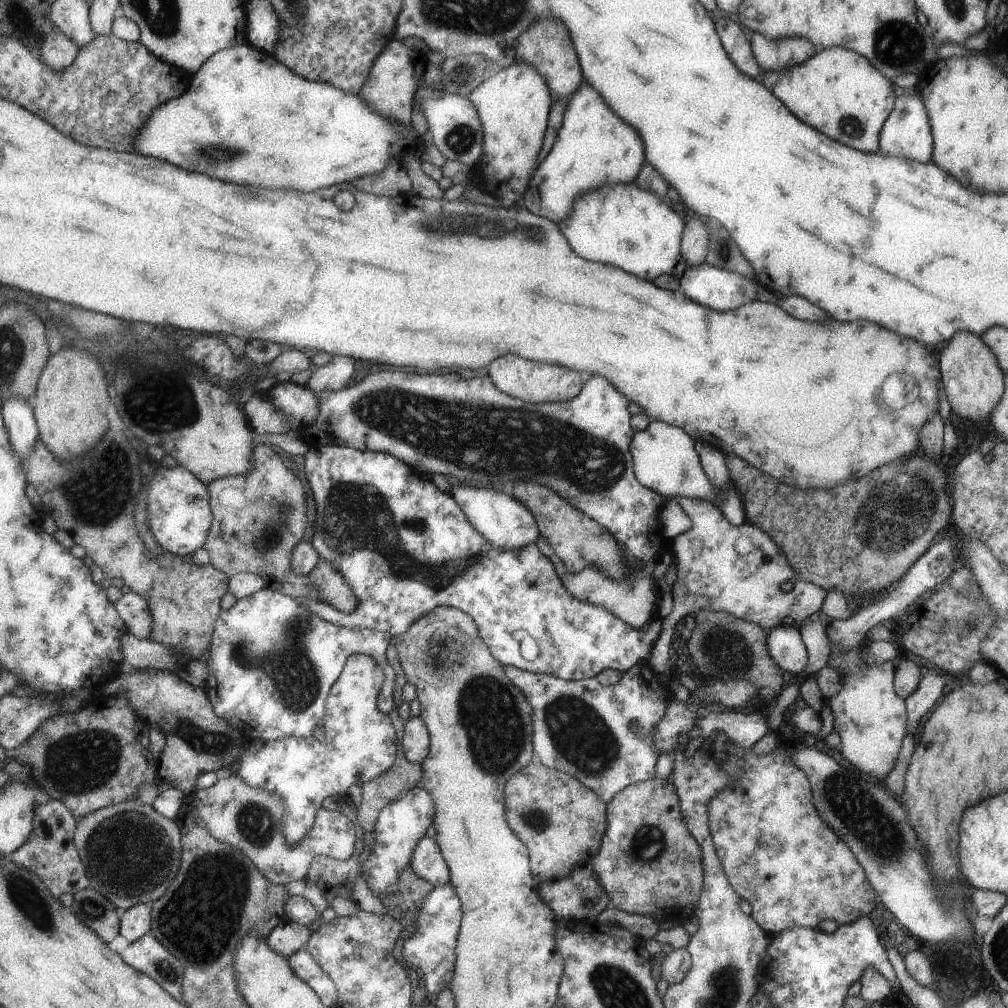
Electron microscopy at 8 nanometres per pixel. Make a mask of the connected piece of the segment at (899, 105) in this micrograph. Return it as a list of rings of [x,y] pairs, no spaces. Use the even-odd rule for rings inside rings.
[[[919,92],[897,96],[896,107],[881,127],[879,145],[883,156],[906,158],[919,164],[927,164],[932,160],[932,125],[929,124],[928,109]]]

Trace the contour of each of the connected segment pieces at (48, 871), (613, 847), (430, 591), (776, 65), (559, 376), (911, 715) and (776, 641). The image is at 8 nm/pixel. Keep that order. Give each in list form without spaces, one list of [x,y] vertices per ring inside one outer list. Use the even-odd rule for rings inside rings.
[[[50,799],[45,804],[37,806],[37,846],[22,846],[12,852],[13,861],[21,864],[23,868],[29,868],[35,876],[44,880],[49,890],[57,892],[53,896],[70,892],[75,894],[83,888],[90,887],[89,876],[86,866],[79,856],[78,846],[75,844],[74,836],[77,830],[78,818],[72,810],[67,808],[63,802]]]
[[[649,779],[640,781],[639,783],[631,783],[627,787],[623,787],[612,799],[609,799],[607,804],[607,830],[604,832],[600,840],[599,850],[593,856],[593,860],[589,862],[593,872],[596,873],[597,880],[603,885],[605,892],[608,893],[609,900],[613,903],[613,909],[617,909],[629,914],[645,915],[657,920],[665,922],[672,919],[679,924],[688,920],[693,914],[697,906],[700,892],[702,889],[703,872],[701,866],[701,850],[699,844],[695,842],[692,833],[688,831],[686,824],[683,824],[681,818],[682,812],[679,812],[679,797],[676,793],[676,787],[667,779]]]
[[[322,444],[319,448],[310,447],[303,455],[302,470],[305,472],[306,481],[309,488],[309,493],[313,496],[315,505],[315,519],[311,524],[309,544],[315,548],[315,552],[319,554],[321,560],[331,562],[341,576],[352,585],[353,592],[356,593],[357,608],[349,614],[339,612],[336,608],[329,608],[329,606],[319,606],[315,610],[311,610],[313,614],[321,617],[321,620],[329,621],[331,624],[342,626],[343,628],[357,628],[359,630],[374,630],[377,632],[389,632],[391,636],[399,636],[407,631],[407,624],[413,623],[425,612],[429,612],[435,607],[453,607],[461,612],[465,612],[467,616],[471,616],[476,623],[479,635],[484,640],[485,644],[491,650],[492,656],[496,657],[500,663],[505,666],[514,666],[521,670],[541,673],[546,675],[555,675],[563,680],[581,680],[594,677],[606,668],[618,670],[619,672],[628,671],[629,668],[635,667],[637,663],[645,662],[649,656],[652,655],[653,643],[656,642],[661,628],[661,620],[657,617],[653,618],[647,623],[647,628],[638,630],[631,628],[625,621],[613,616],[613,613],[607,612],[602,606],[595,606],[594,604],[587,604],[582,600],[577,600],[576,596],[571,596],[568,589],[564,587],[564,583],[560,580],[559,574],[555,569],[555,561],[550,561],[537,548],[536,543],[529,544],[525,548],[509,548],[509,550],[499,550],[493,548],[489,544],[489,540],[485,540],[476,528],[473,528],[472,523],[465,516],[463,509],[453,500],[449,493],[443,493],[438,490],[431,482],[430,476],[425,476],[421,472],[417,472],[414,468],[400,461],[392,454],[383,451],[358,451],[346,446],[339,446],[334,444]],[[515,630],[523,630],[527,632],[531,638],[534,638],[539,652],[533,660],[526,660],[519,654],[519,642],[513,639],[513,632]]]
[[[753,32],[751,36],[752,53],[762,72],[777,72],[783,68],[796,67],[816,54],[815,46],[802,38],[769,40],[769,37],[757,32]]]
[[[499,356],[497,360],[493,360],[493,364],[489,364],[489,378],[493,384],[497,384],[497,388],[507,396],[517,397],[529,403],[550,403],[565,402],[571,400],[580,394],[583,380],[581,374],[567,370],[563,366],[555,366],[555,364],[543,364],[543,362],[531,362],[531,360],[523,360],[519,356]]]
[[[930,670],[921,676],[913,692],[905,698],[905,704],[908,706],[909,734],[915,733],[915,728],[919,728],[919,720],[934,708],[945,693],[943,690],[945,684],[946,680],[943,679],[941,672]]]
[[[777,625],[766,632],[769,656],[785,672],[800,673],[807,665],[807,652],[799,628],[793,625]]]

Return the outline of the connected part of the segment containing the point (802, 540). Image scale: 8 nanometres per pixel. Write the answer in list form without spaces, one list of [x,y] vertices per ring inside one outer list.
[[[921,452],[906,456],[904,461],[882,464],[869,472],[869,476],[861,476],[855,482],[849,480],[831,490],[805,490],[783,484],[734,454],[725,454],[724,461],[730,483],[740,493],[747,522],[768,533],[779,545],[788,564],[795,570],[794,578],[820,585],[825,590],[834,587],[836,592],[841,591],[849,598],[865,598],[899,580],[901,574],[916,562],[917,556],[928,550],[933,536],[949,522],[952,515],[950,498],[945,492],[945,472],[941,470],[938,460],[927,460]]]

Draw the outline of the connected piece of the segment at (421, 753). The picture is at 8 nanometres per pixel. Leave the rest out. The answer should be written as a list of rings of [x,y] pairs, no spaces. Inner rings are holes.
[[[409,717],[404,721],[401,748],[409,762],[420,763],[429,752],[431,737],[420,717]]]

